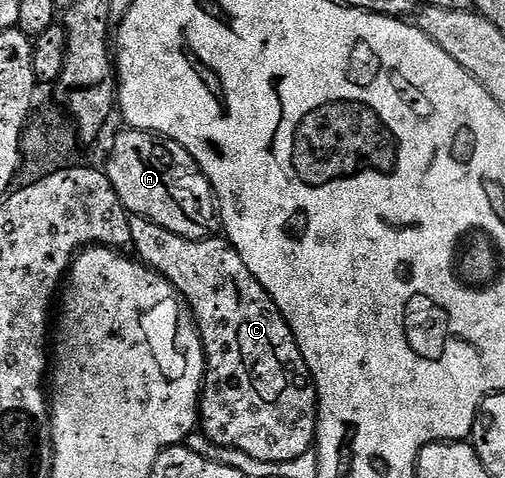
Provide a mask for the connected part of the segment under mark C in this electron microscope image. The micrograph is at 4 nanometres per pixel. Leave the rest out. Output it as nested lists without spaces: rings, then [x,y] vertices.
[[[139,215],[130,221],[130,241],[137,258],[162,275],[186,300],[206,350],[206,379],[202,383],[200,431],[216,445],[248,453],[259,461],[293,461],[312,450],[318,434],[318,391],[300,353],[300,345],[272,297],[248,273],[248,265],[225,238],[185,239]]]

